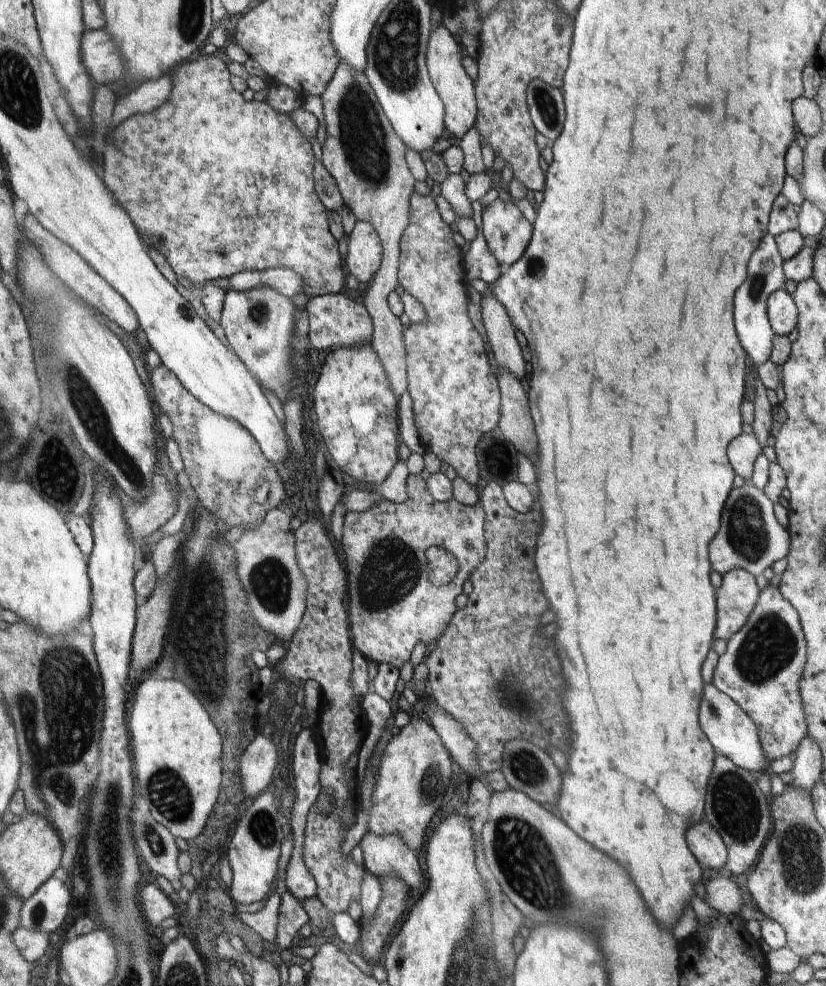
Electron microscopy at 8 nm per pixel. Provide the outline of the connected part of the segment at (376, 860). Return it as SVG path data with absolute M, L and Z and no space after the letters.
M367 832L360 841L364 865L376 878L384 876L400 876L406 886L418 888L422 884L422 868L418 866L418 858L414 852L402 842L398 834L376 836Z

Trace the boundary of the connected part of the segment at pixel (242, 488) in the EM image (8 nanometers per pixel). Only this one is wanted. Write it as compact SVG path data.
M164 364L149 369L149 379L156 403L172 422L173 438L196 492L195 500L230 529L246 526L247 531L260 526L268 511L283 501L286 492L276 467L262 454L256 440L239 422L212 412L196 400Z

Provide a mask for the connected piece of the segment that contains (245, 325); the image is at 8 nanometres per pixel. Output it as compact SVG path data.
M260 286L246 292L232 292L232 290L227 292L219 322L236 356L256 376L259 384L270 390L272 394L276 394L276 398L281 403L286 401L286 396L291 389L290 382L297 375L292 366L295 312L296 307L290 298L280 294L278 290Z

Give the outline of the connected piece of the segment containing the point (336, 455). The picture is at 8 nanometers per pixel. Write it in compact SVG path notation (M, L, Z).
M371 344L340 346L326 356L314 386L317 431L334 466L358 482L382 484L399 459L398 401Z

